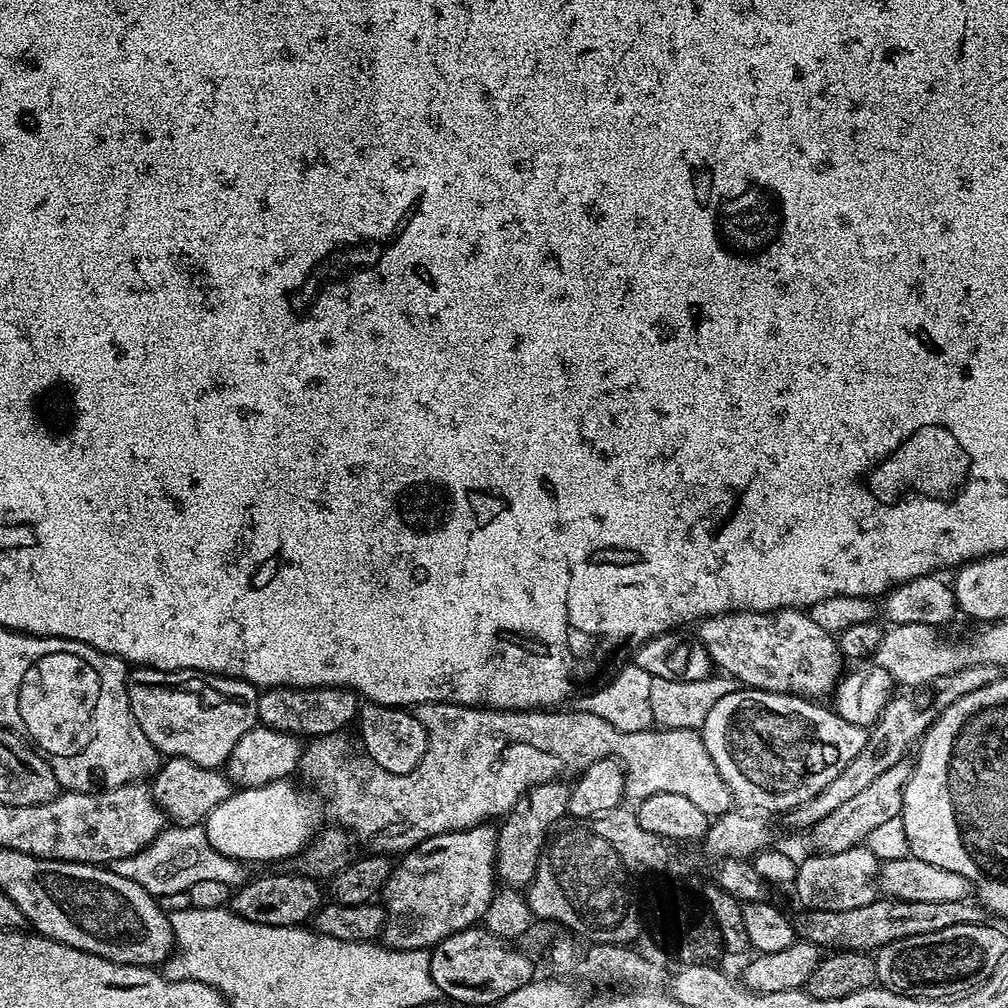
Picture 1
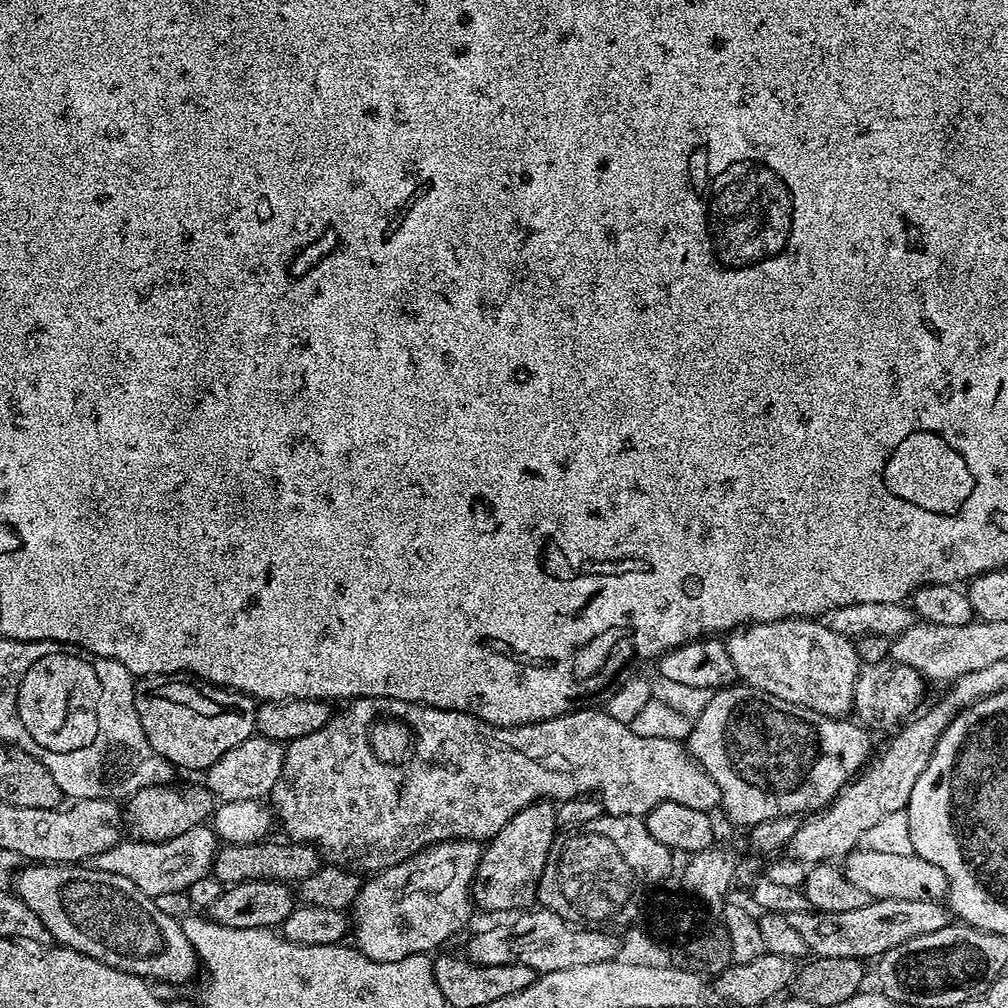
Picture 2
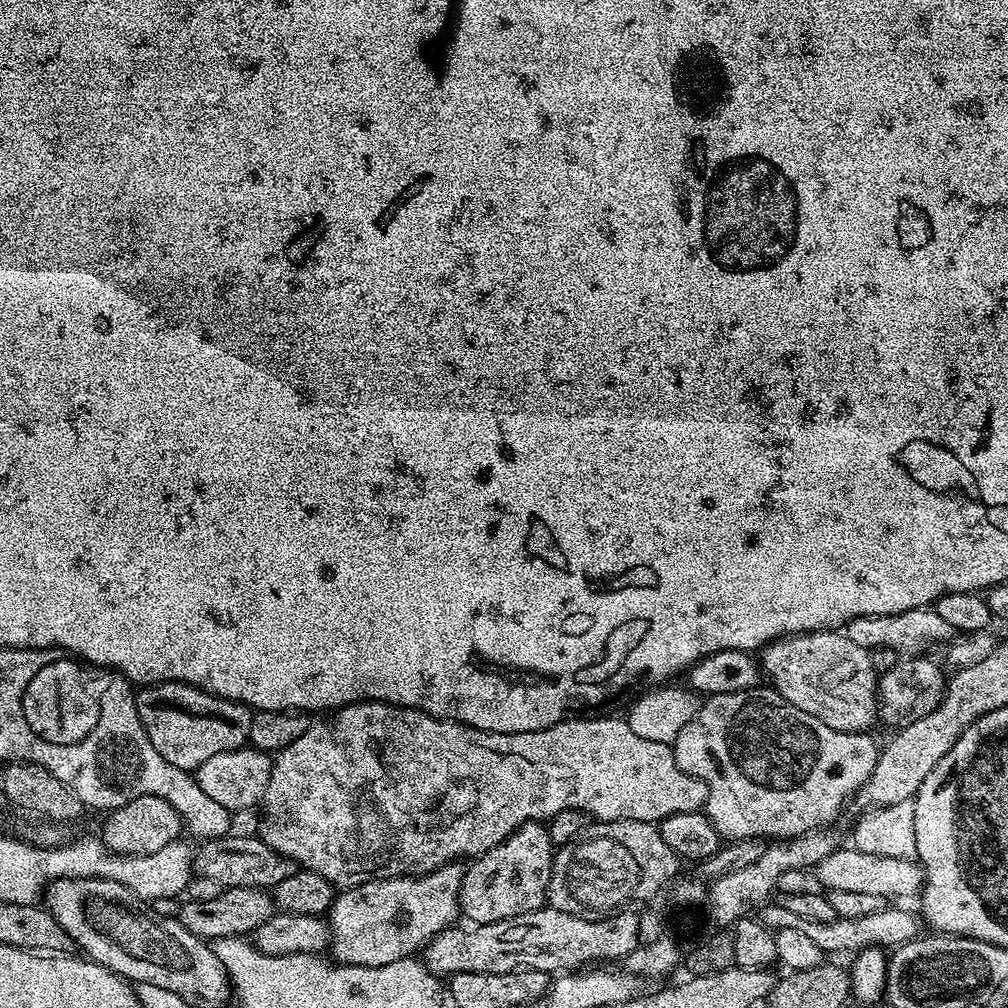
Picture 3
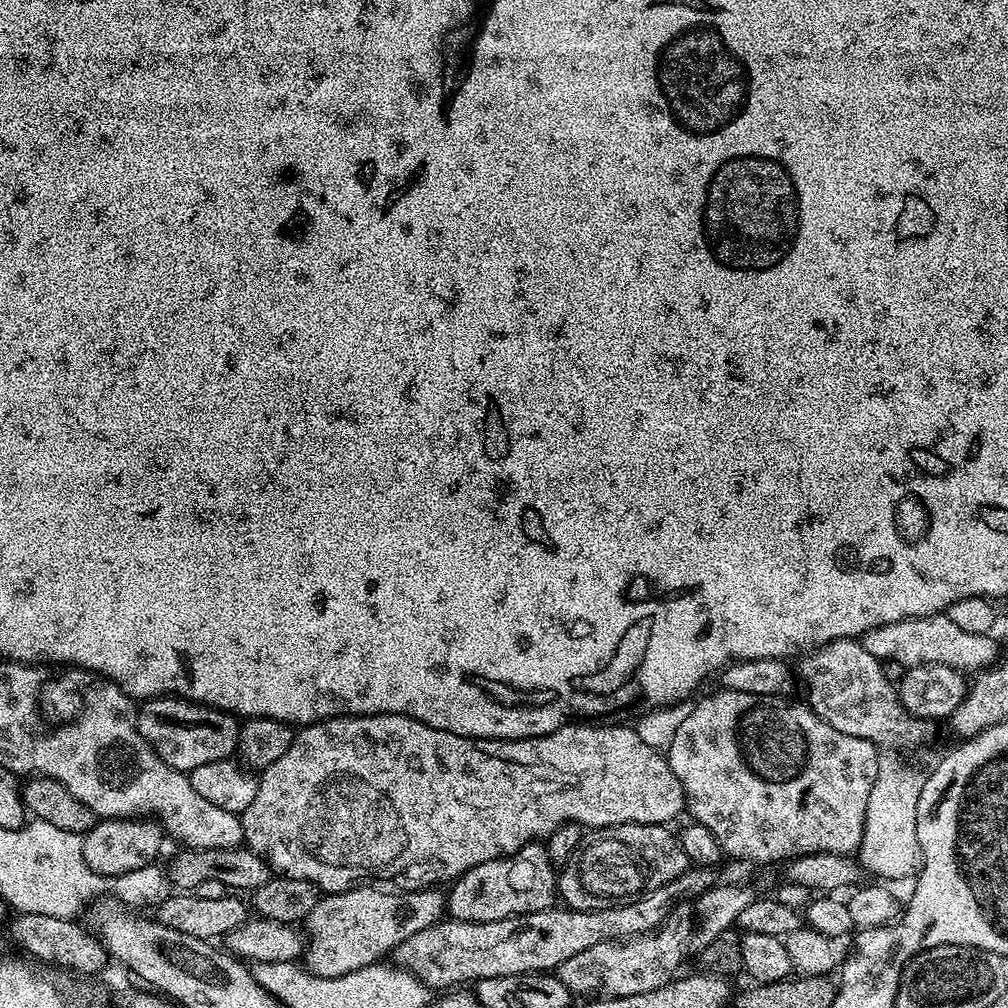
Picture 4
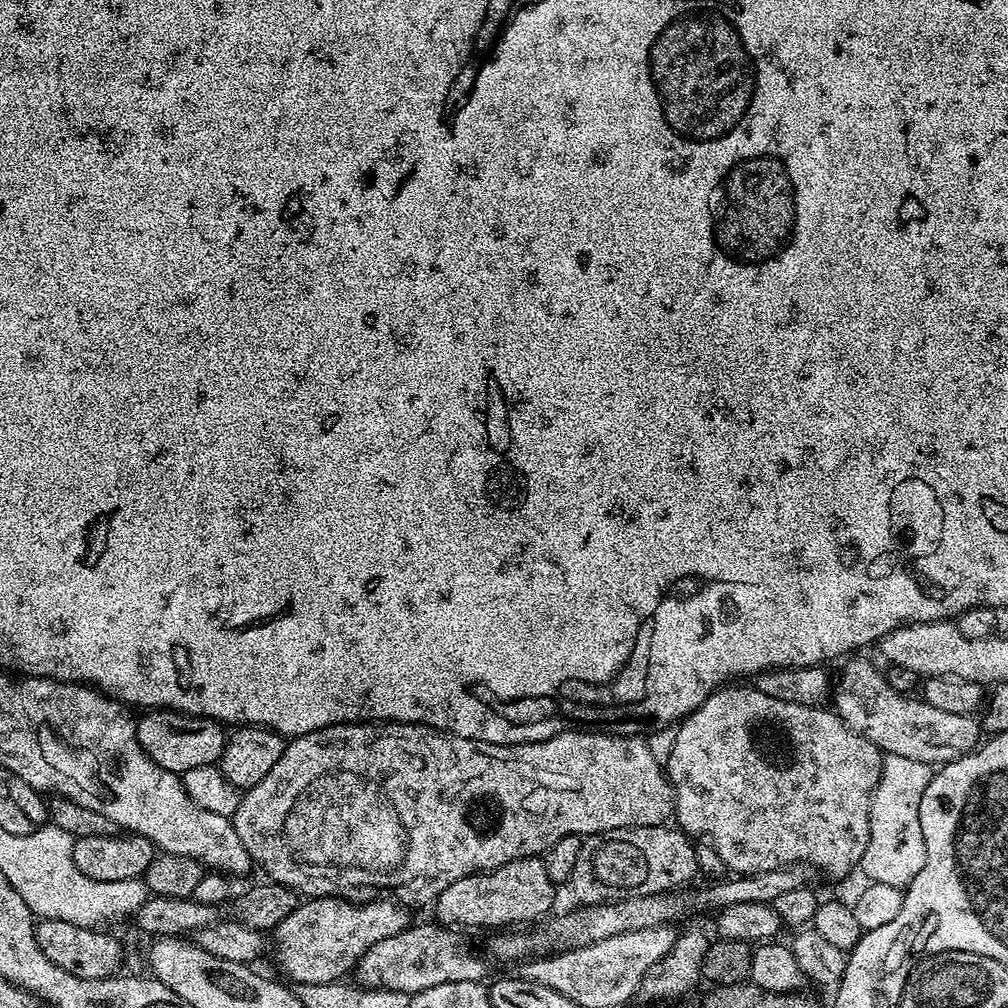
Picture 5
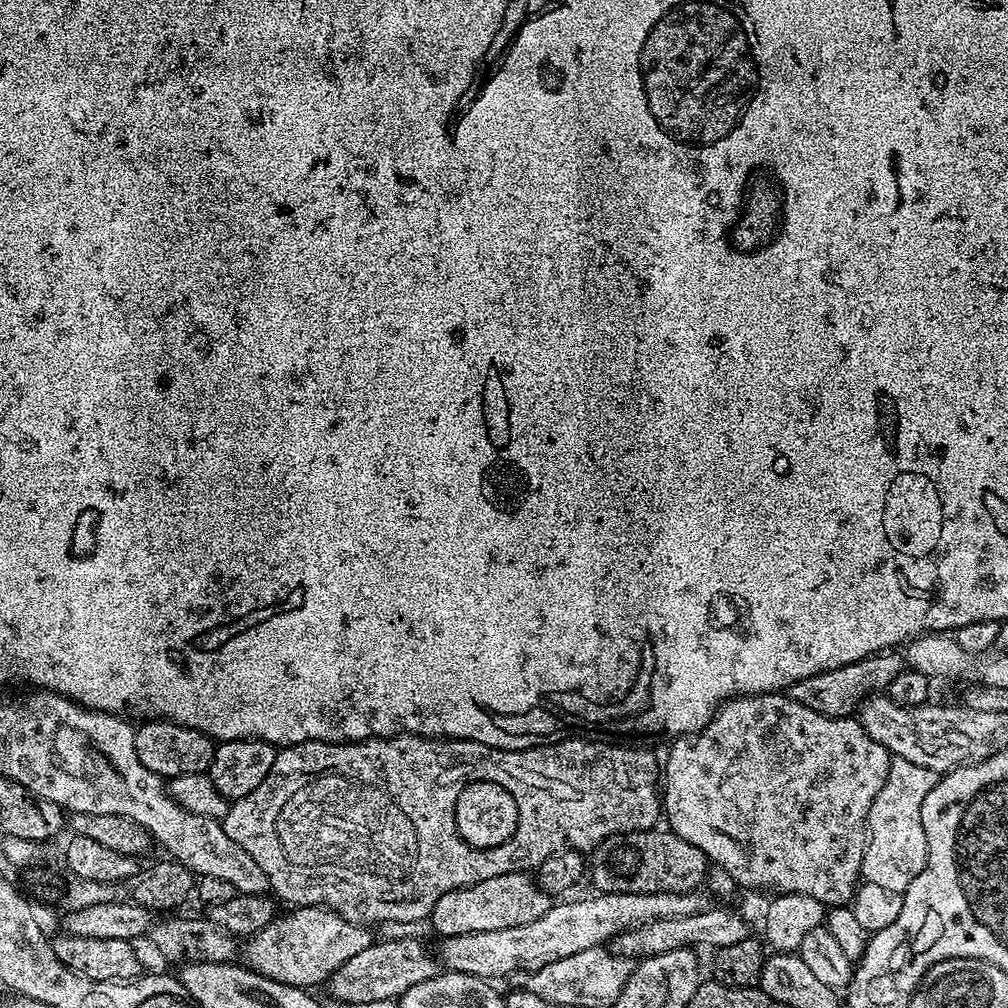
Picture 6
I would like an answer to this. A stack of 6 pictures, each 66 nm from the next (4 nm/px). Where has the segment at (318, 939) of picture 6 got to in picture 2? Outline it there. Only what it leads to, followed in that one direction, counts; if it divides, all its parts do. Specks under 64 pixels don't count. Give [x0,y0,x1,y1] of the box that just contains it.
[350,840,481,962]

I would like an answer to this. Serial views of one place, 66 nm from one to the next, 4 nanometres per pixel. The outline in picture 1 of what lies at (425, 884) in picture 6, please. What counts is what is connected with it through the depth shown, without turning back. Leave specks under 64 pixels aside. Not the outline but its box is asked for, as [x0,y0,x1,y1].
[299,704,734,854]

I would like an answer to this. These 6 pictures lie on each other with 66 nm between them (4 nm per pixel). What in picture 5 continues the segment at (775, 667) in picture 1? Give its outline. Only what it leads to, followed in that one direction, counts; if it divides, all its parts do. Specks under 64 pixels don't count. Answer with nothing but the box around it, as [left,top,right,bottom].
[834,659,982,766]

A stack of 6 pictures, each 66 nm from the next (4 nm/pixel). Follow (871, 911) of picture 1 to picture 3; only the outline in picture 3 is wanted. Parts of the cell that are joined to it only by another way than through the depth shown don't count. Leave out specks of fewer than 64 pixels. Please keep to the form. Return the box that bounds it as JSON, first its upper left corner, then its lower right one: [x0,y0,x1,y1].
[758,902,922,954]

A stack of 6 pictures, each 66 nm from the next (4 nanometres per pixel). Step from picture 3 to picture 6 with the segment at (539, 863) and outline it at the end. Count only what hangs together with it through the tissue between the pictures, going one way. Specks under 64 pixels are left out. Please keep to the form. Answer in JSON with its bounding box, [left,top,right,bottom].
[430,872,553,938]

